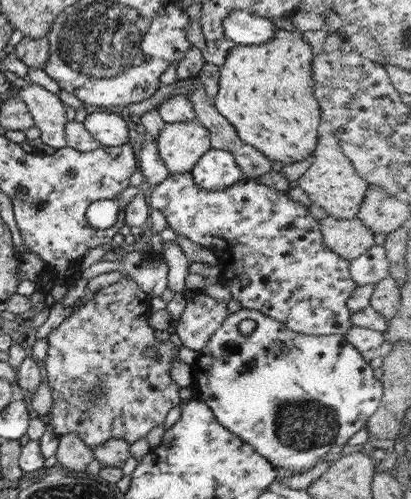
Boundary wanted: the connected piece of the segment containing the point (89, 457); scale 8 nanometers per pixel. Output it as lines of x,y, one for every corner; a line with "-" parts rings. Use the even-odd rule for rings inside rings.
76,433
58,436
55,457
56,464
76,472
84,471
95,459
92,447
89,447

